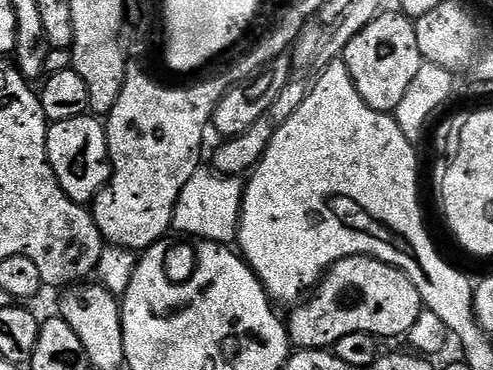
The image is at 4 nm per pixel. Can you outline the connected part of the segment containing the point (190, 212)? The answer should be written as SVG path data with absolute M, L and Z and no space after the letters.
M209 167L197 170L187 187L179 195L173 212L172 228L189 239L218 241L229 245L237 240L237 226L241 224L241 201L245 198L246 182L239 177L224 177Z

